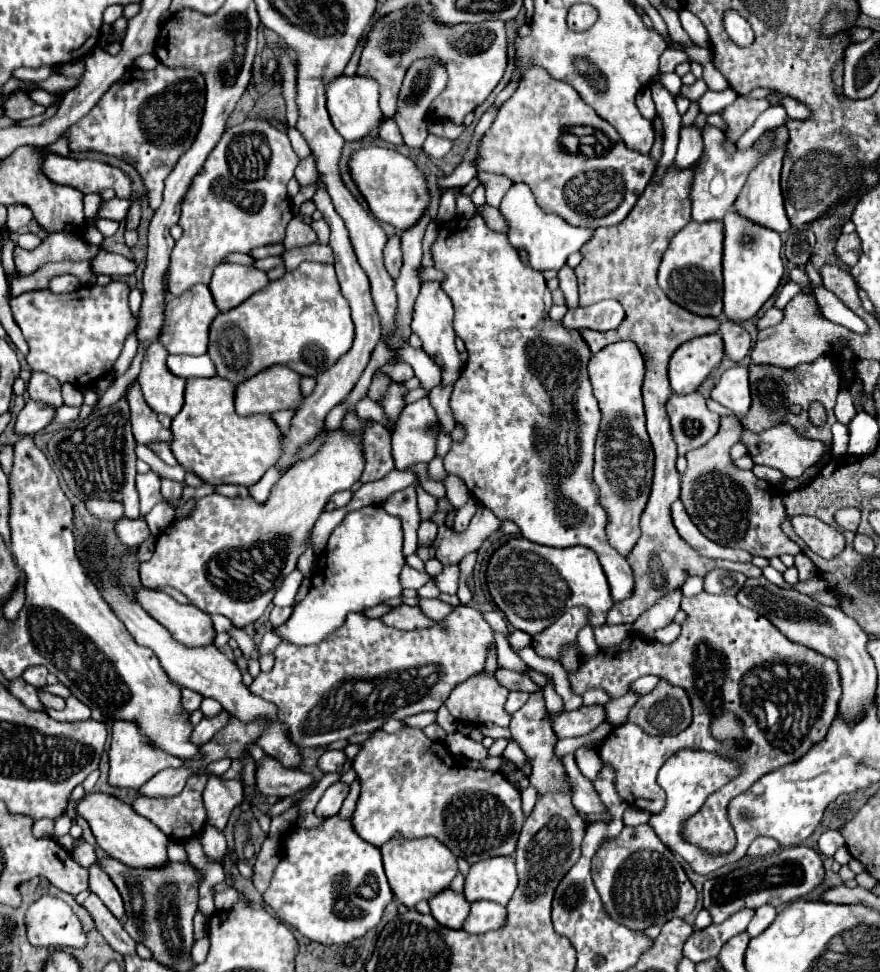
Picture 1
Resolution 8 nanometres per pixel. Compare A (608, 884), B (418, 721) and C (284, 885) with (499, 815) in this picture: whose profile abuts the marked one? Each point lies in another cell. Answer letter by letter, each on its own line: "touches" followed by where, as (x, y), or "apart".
A: apart
B: touches (414, 727)
C: touches (360, 835)

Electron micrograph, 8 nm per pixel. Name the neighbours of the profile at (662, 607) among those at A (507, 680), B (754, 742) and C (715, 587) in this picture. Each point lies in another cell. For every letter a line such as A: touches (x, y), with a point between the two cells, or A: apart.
A: apart
B: touches (642, 636)
C: apart

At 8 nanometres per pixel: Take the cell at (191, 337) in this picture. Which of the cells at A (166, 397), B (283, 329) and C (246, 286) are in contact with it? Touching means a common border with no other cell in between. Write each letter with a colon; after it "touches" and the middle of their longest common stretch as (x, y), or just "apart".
A: touches (163, 346)
B: touches (209, 331)
C: touches (213, 297)

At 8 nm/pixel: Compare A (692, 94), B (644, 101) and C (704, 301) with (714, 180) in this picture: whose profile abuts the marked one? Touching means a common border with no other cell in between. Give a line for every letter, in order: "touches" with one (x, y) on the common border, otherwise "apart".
A: apart
B: apart
C: touches (707, 221)

